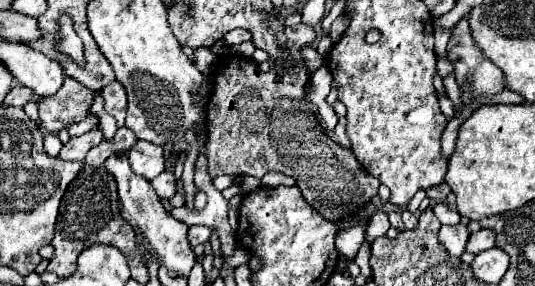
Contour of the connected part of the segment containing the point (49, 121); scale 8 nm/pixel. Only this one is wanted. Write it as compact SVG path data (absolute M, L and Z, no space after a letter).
M64 78L60 90L38 104L40 124L46 132L58 134L74 122L86 118L91 108L94 91L73 78Z

